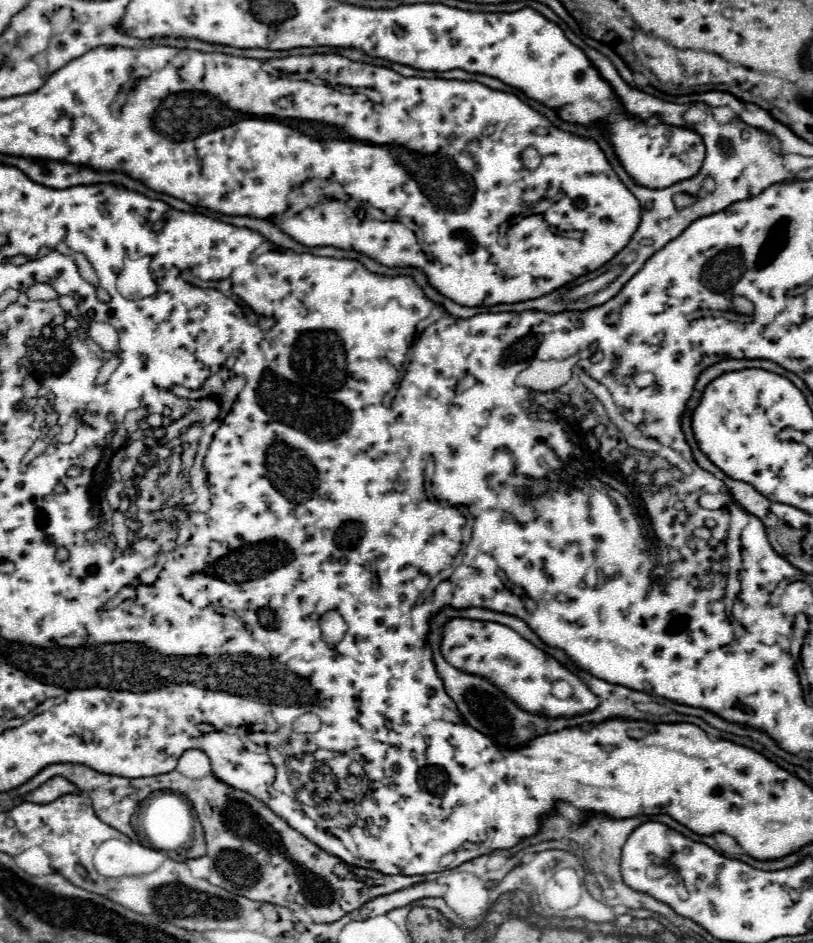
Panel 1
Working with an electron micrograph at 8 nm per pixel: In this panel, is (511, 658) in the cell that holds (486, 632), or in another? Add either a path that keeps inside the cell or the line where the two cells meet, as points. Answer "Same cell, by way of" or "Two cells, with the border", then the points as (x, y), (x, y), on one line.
Same cell, by way of (497, 632)

